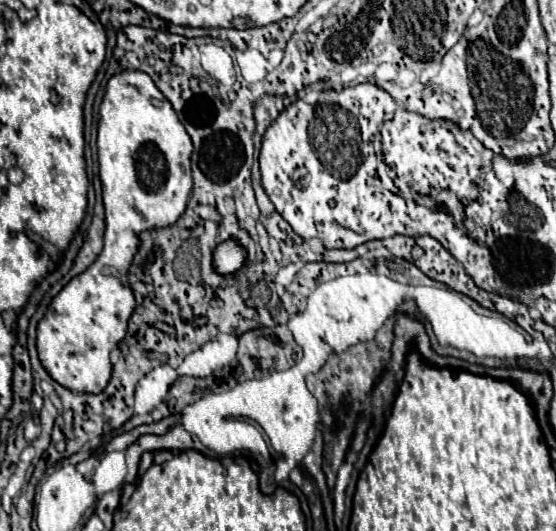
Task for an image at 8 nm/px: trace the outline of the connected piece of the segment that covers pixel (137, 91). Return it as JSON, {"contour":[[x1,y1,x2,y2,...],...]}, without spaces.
{"contour":[[124,69,110,77,100,105,98,123,98,163,104,199,104,249,98,259,80,275,70,279,68,285,52,299,44,317,38,323,38,355,44,369,62,387,78,393,100,393,110,379,110,351,124,339,128,319,134,311,134,295,128,285,128,267,138,249,138,233,152,227,168,227,184,213,190,191,192,141,180,123,170,101,160,93,152,77,144,71]]}

